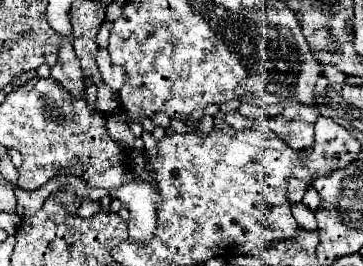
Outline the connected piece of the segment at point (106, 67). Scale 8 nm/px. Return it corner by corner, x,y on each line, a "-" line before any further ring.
100,50
96,62
98,62
98,68
100,68
102,80
104,80
112,90
120,90
122,84
126,82
126,70
122,70
120,66
116,66
116,64
110,60
108,50

